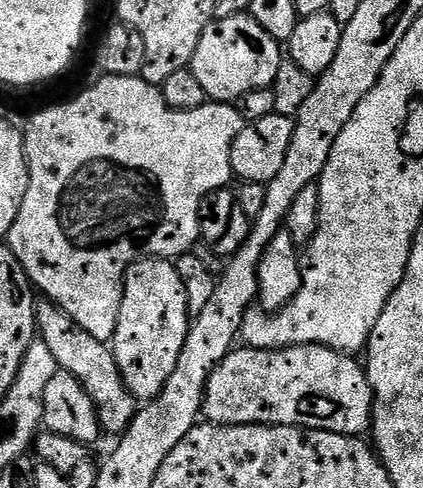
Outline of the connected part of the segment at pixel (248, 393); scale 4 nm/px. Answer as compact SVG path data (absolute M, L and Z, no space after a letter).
M286 346L284 350L234 348L207 380L204 421L214 426L306 426L308 430L364 435L373 420L373 389L366 367L357 360L326 346Z

